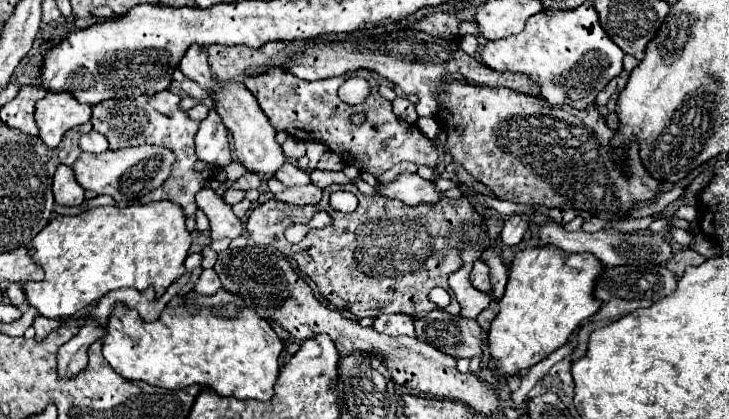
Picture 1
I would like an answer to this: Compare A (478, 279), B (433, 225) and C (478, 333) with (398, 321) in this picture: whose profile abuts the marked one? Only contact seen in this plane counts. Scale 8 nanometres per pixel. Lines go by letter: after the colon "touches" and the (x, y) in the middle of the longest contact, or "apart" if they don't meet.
A: apart
B: touches (395, 312)
C: touches (414, 327)

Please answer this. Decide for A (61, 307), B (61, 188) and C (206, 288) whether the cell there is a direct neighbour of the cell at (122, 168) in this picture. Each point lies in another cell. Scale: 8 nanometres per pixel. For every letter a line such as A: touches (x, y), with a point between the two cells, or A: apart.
A: touches (126, 203)
B: touches (75, 178)
C: apart

